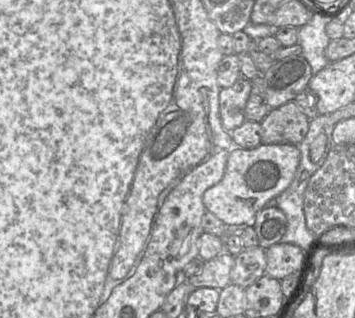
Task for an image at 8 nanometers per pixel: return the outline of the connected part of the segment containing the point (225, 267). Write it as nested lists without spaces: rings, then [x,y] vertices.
[[[223,251],[215,258],[205,261],[202,271],[187,280],[194,288],[212,287],[223,289],[231,282],[231,270],[235,264],[235,256]]]

